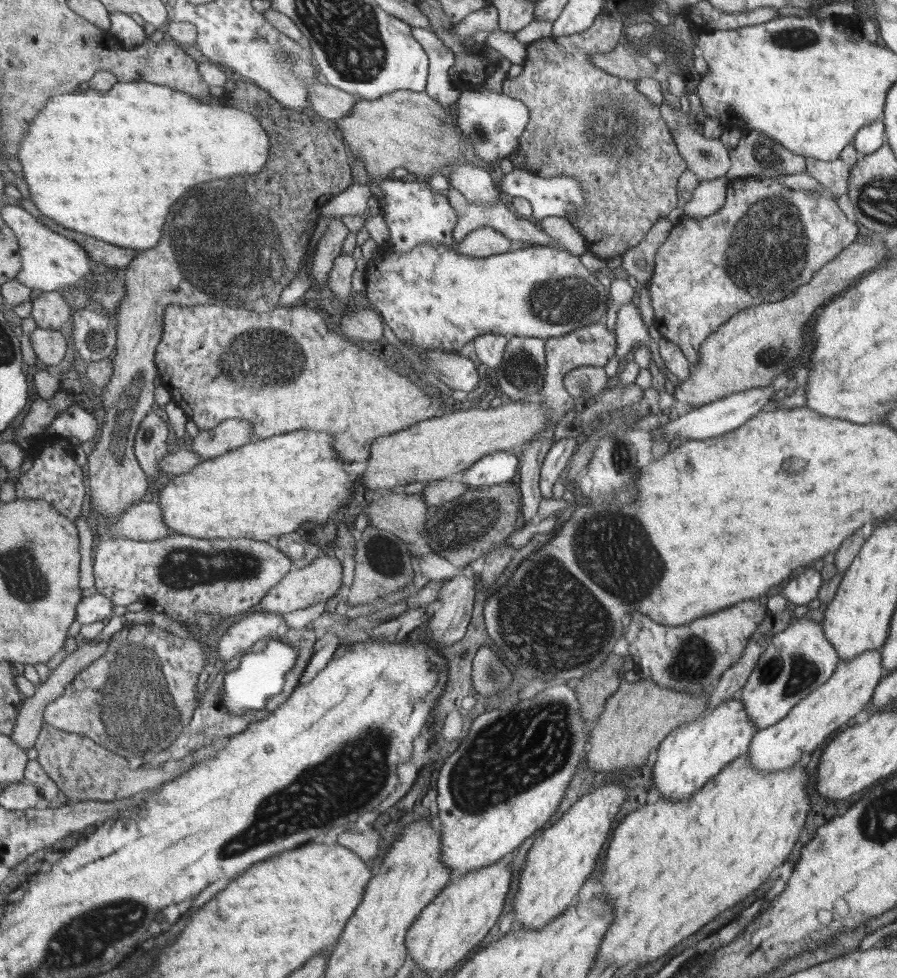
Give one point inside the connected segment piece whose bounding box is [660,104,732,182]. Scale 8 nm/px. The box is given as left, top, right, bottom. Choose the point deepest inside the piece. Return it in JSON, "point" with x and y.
{"point":[708,158]}

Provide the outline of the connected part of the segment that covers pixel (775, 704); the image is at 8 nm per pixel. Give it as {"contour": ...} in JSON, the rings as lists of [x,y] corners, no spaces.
{"contour":[[[806,616],[791,621],[782,632],[775,634],[739,692],[743,708],[756,729],[781,722],[796,704],[832,676],[839,660],[835,648],[826,640],[821,623]]]}

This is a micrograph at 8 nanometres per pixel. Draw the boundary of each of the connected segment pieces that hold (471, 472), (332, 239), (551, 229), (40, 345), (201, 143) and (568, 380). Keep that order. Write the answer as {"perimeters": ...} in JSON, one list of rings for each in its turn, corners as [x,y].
{"perimeters":[[[[510,451],[486,454],[463,472],[462,484],[468,488],[510,484],[519,468],[519,459]]],[[[334,217],[324,236],[319,240],[313,257],[312,276],[321,288],[328,282],[334,259],[340,255],[342,244],[348,233],[349,230],[339,217]]],[[[546,216],[540,220],[542,230],[544,230],[557,245],[573,256],[582,256],[588,252],[586,239],[571,224],[567,218],[562,216]]],[[[37,327],[32,331],[31,343],[40,366],[57,367],[66,356],[68,342],[59,330]]],[[[120,80],[108,92],[98,92],[89,88],[86,93],[77,91],[72,94],[54,96],[46,104],[46,108],[42,109],[36,119],[32,121],[27,136],[21,142],[21,150],[19,150],[18,160],[22,164],[25,181],[28,183],[34,204],[44,216],[57,220],[58,224],[64,228],[74,229],[75,234],[94,236],[94,238],[106,240],[110,244],[122,246],[124,249],[136,249],[138,252],[154,249],[154,246],[159,245],[160,238],[166,237],[166,226],[170,226],[170,220],[174,220],[174,212],[180,212],[180,208],[182,208],[182,206],[176,206],[178,200],[186,200],[186,196],[190,196],[190,192],[196,192],[198,188],[206,188],[206,184],[210,184],[202,182],[230,178],[236,174],[258,174],[269,160],[272,142],[270,134],[264,130],[260,119],[250,112],[236,109],[232,103],[228,107],[221,106],[219,98],[220,93],[214,92],[210,94],[206,104],[202,104],[202,101],[196,100],[194,96],[166,85],[144,81],[122,82]]],[[[582,365],[567,372],[563,383],[572,398],[579,403],[579,406],[582,406],[585,400],[609,386],[611,380],[605,372],[605,367]]]]}

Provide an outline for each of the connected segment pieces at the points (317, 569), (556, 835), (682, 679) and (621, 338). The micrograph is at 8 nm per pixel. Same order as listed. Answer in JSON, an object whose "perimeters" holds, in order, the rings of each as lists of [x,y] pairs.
{"perimeters":[[[[328,555],[325,558],[316,558],[307,567],[295,569],[294,572],[285,575],[285,578],[261,600],[260,608],[283,615],[300,610],[300,608],[306,608],[310,604],[318,604],[338,592],[342,587],[342,576],[344,576],[342,563],[338,557]]],[[[608,783],[593,788],[534,840],[527,852],[526,864],[518,880],[518,892],[513,900],[517,927],[542,929],[572,905],[572,898],[580,892],[582,884],[600,860],[602,846],[612,832],[614,818],[624,800],[626,790],[622,785]]],[[[751,599],[677,627],[658,624],[644,613],[633,612],[628,616],[629,627],[623,636],[641,679],[651,678],[664,688],[688,694],[710,694],[725,670],[740,660],[748,639],[767,611],[766,606]]],[[[633,302],[618,306],[614,331],[617,337],[616,355],[620,361],[623,362],[624,356],[628,356],[636,346],[646,344],[652,353],[651,358],[665,375],[665,364],[660,356],[658,341],[650,337],[640,310]]]]}

